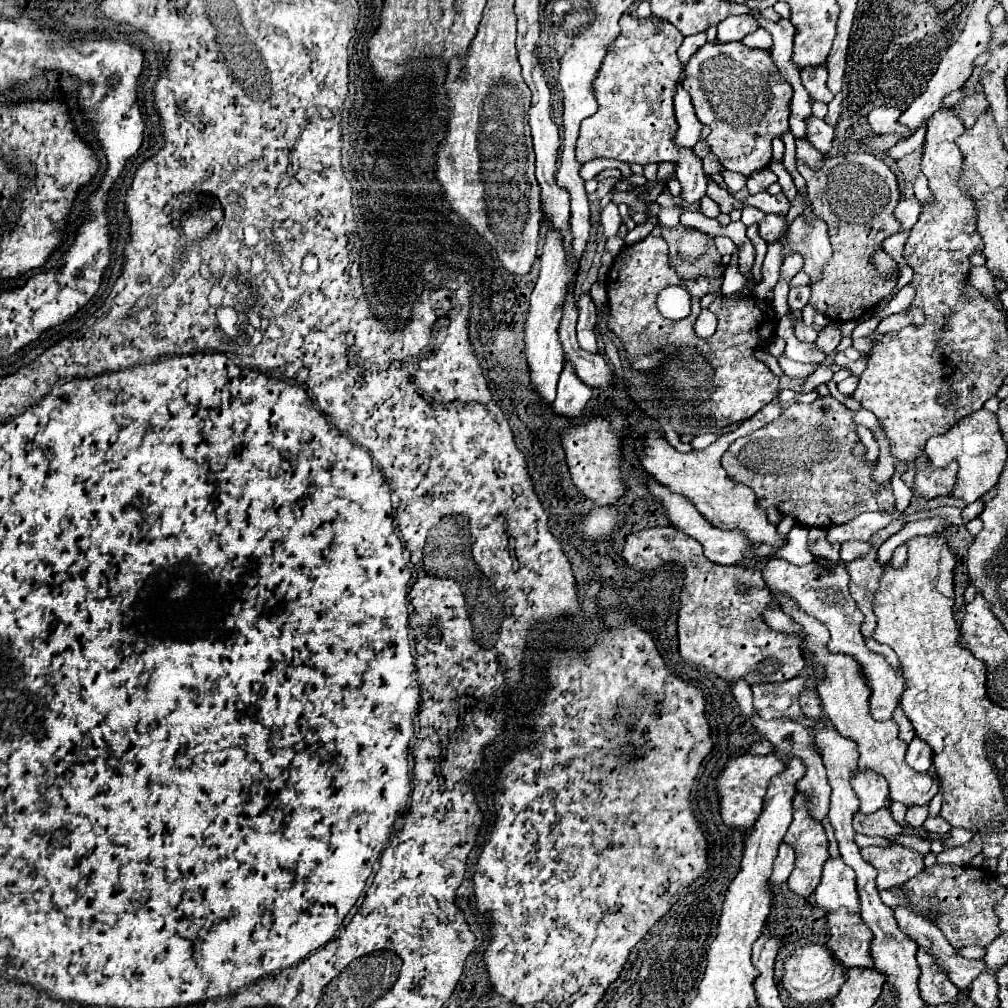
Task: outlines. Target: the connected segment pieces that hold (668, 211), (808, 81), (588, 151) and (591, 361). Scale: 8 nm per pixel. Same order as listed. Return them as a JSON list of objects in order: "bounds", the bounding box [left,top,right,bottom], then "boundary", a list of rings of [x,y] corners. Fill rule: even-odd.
[{"bounds":[656,196,684,228],"boundary":[[[658,196],[656,202],[660,206],[660,212],[658,212],[660,224],[668,226],[668,228],[674,228],[680,222],[680,214],[684,212],[682,204],[676,202],[674,196]]]},{"bounds":[800,66,834,104],"boundary":[[[804,66],[800,70],[800,78],[814,100],[828,104],[834,98],[834,94],[826,88],[826,66]]]},{"bounds":[576,14,706,204],"boundary":[[[624,14],[620,18],[622,32],[610,46],[604,64],[600,68],[600,74],[594,82],[594,92],[598,100],[598,112],[582,122],[580,128],[580,138],[576,146],[576,158],[584,164],[588,160],[594,160],[598,156],[620,160],[626,164],[652,164],[652,162],[674,162],[676,164],[676,174],[682,184],[682,194],[680,198],[686,204],[700,204],[700,198],[706,194],[706,174],[702,170],[700,158],[694,154],[694,150],[680,150],[674,144],[674,136],[678,130],[676,118],[674,118],[674,92],[676,84],[680,82],[682,76],[682,64],[678,60],[676,50],[680,48],[684,36],[682,32],[666,22],[666,20],[640,20],[632,18],[630,14]]]},{"bounds":[560,288,612,390],"boundary":[[[574,288],[568,292],[566,302],[564,302],[564,318],[560,324],[560,340],[564,346],[564,358],[576,366],[576,374],[584,384],[590,388],[602,388],[606,390],[612,380],[612,372],[606,364],[606,360],[600,354],[584,352],[578,346],[576,340],[576,320],[578,320],[578,310],[576,310],[576,300],[574,300]]]}]

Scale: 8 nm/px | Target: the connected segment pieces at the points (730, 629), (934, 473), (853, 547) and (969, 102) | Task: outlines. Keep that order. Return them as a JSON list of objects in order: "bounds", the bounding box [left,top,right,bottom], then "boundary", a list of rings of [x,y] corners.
[{"bounds":[622,526,804,684],"boundary":[[[672,526],[630,534],[622,556],[636,570],[656,570],[666,562],[676,562],[686,568],[678,614],[680,656],[684,660],[714,670],[728,682],[744,678],[748,684],[786,682],[804,670],[800,636],[788,636],[764,624],[762,614],[772,604],[772,596],[764,588],[764,578],[756,568],[718,566],[702,554],[700,542]]]},{"bounds":[912,462,958,500],"boundary":[[[928,462],[926,468],[916,470],[912,488],[924,500],[948,496],[956,484],[956,472],[958,472],[956,464],[950,464],[948,468],[936,468],[934,464]]]},{"bounds":[840,541,872,562],"boundary":[[[847,541],[840,548],[840,558],[848,562],[866,556],[872,549],[870,542]]]},{"bounds":[954,94,990,128],"boundary":[[[982,94],[964,96],[964,98],[954,106],[954,112],[956,112],[956,116],[962,120],[962,124],[964,124],[966,128],[970,128],[970,126],[978,120],[978,116],[988,110],[988,106],[990,106],[990,104],[988,104],[986,96],[982,96]]]}]

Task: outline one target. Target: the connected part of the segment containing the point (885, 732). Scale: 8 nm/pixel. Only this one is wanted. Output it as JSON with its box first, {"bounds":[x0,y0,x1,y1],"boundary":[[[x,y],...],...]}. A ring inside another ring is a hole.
{"bounds":[780,596,940,806],"boundary":[[[780,596],[780,604],[784,604],[784,612],[788,612],[792,620],[796,620],[804,628],[804,634],[808,634],[806,648],[812,654],[816,654],[816,664],[820,664],[820,668],[824,668],[824,674],[826,674],[824,680],[820,680],[822,708],[826,716],[832,720],[832,724],[836,726],[836,730],[842,736],[848,736],[850,740],[856,742],[856,748],[860,754],[858,766],[862,770],[872,770],[876,774],[882,774],[890,784],[890,790],[892,790],[890,798],[894,802],[902,802],[904,806],[928,806],[930,800],[938,794],[940,780],[936,776],[928,776],[928,772],[916,772],[904,762],[906,742],[898,738],[896,722],[872,720],[868,712],[868,696],[872,692],[868,692],[868,684],[864,684],[864,676],[860,676],[860,666],[856,664],[856,660],[844,654],[830,654],[828,630],[824,628],[824,624],[820,624],[820,620],[812,620],[812,616],[808,616],[806,612],[800,612],[800,608],[796,608],[796,604],[788,600],[788,596]]]}

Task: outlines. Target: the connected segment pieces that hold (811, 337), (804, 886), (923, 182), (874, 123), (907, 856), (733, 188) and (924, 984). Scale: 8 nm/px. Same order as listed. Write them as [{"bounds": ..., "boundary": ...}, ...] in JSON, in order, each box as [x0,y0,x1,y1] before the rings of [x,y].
[{"bounds":[794,318,819,342],"boundary":[[[802,318],[795,326],[794,332],[801,342],[815,342],[819,334],[811,326],[806,326]]]},{"bounds":[784,794,828,896],"boundary":[[[796,794],[794,798],[794,820],[784,836],[784,842],[792,844],[794,852],[796,852],[796,868],[794,872],[790,874],[787,885],[794,894],[800,894],[800,896],[810,896],[816,886],[820,884],[820,878],[822,878],[822,866],[824,862],[828,860],[828,838],[824,834],[824,826],[816,820],[810,818],[808,810],[806,810],[806,804],[804,804],[804,796],[802,794]]]},{"bounds":[914,174,932,204],"boundary":[[[918,174],[918,176],[916,176],[916,180],[914,180],[914,194],[916,194],[916,198],[920,200],[920,204],[932,202],[932,194],[930,194],[930,190],[928,190],[928,180],[926,180],[924,174]]]},{"bounds":[868,106,912,138],"boundary":[[[882,106],[882,108],[876,108],[868,114],[868,124],[876,134],[896,134],[902,138],[910,138],[912,132],[908,132],[908,128],[904,128],[898,122],[900,114],[902,114],[902,110],[898,110],[898,108]]]},{"bounds":[862,842,924,890],"boundary":[[[898,842],[890,846],[862,848],[862,856],[878,870],[878,890],[898,886],[900,882],[906,882],[924,870],[924,856]]]},{"bounds":[722,170,747,194],"boundary":[[[724,170],[722,172],[723,180],[727,185],[727,191],[729,194],[734,194],[736,191],[739,191],[746,185],[747,178],[742,174],[736,172],[730,172]]]},{"bounds":[918,948,958,1006],"boundary":[[[918,948],[918,966],[922,970],[920,974],[920,996],[926,1004],[930,1006],[936,1006],[936,1004],[950,1004],[950,1002],[956,1002],[958,998],[958,988],[948,980],[948,974],[934,962],[932,956],[928,956],[928,952],[924,948]]]}]

